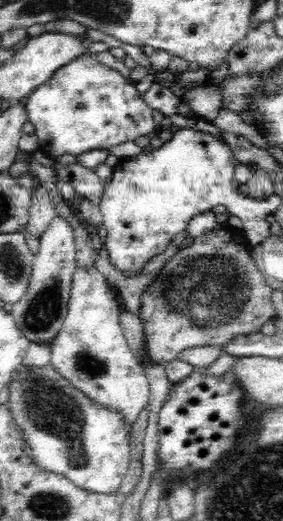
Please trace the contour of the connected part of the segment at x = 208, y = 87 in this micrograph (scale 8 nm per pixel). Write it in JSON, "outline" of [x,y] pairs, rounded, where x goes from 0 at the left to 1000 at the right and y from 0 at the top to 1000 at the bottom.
{"outline":[[[735,157],[661,173],[640,190],[668,200],[696,223],[710,223],[731,234],[760,230],[774,215],[792,209],[774,167]]]}

